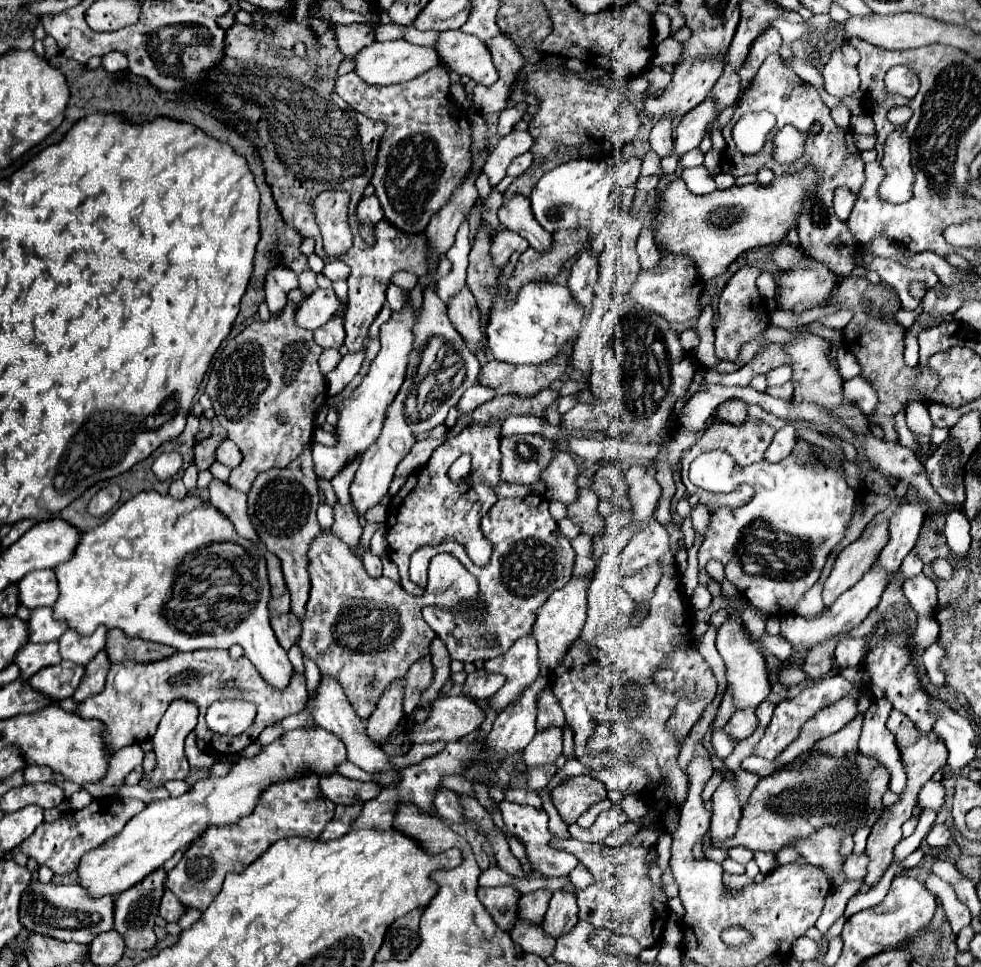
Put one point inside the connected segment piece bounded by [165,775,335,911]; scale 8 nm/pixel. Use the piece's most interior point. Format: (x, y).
(292, 809)

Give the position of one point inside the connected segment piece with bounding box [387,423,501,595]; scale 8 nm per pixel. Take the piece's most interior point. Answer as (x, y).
(423, 514)

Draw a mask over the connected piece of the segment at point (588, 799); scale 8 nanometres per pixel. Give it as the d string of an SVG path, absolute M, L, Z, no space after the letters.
M579 775L555 787L553 805L557 807L561 819L567 825L571 825L591 805L603 801L605 797L607 797L607 789L601 781L593 779L591 775Z

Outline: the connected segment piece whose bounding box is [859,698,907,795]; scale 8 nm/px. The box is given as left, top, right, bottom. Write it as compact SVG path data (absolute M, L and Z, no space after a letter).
M874 699L865 713L863 733L859 739L859 751L879 759L891 771L891 791L901 795L905 791L905 767L899 755L899 747L895 743L895 735L887 729L887 717L891 711L891 703L887 699Z

